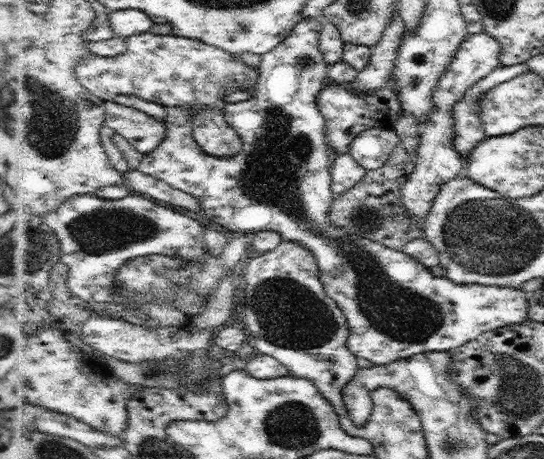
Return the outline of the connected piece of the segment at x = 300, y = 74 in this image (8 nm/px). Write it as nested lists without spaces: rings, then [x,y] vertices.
[[[304,18],[277,49],[262,56],[258,67],[260,81],[254,96],[230,99],[226,105],[228,122],[244,139],[241,153],[231,157],[211,155],[195,137],[193,116],[197,108],[166,106],[169,136],[154,152],[144,154],[138,169],[197,196],[202,201],[207,223],[232,235],[278,231],[283,234],[284,242],[296,241],[307,246],[320,261],[329,295],[338,301],[349,318],[349,347],[358,357],[373,364],[385,366],[421,353],[451,351],[480,337],[482,332],[528,320],[528,301],[521,287],[470,285],[434,276],[430,267],[405,250],[350,234],[333,222],[330,216],[338,195],[333,189],[327,118],[319,105],[319,96],[331,81],[332,69],[321,49],[324,21]]]

